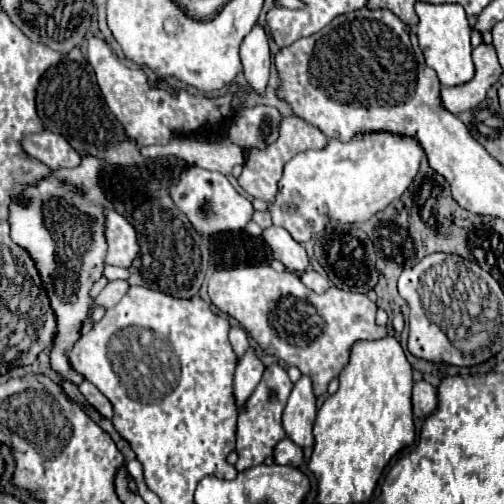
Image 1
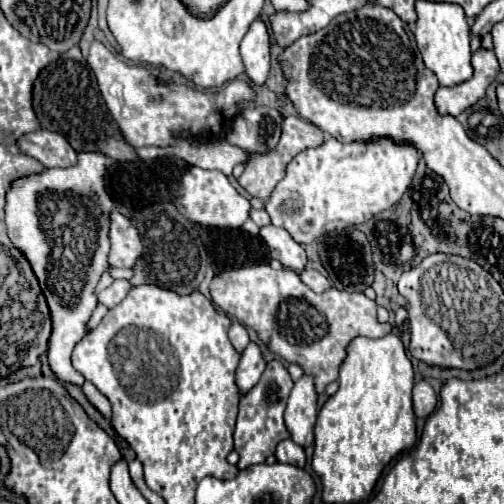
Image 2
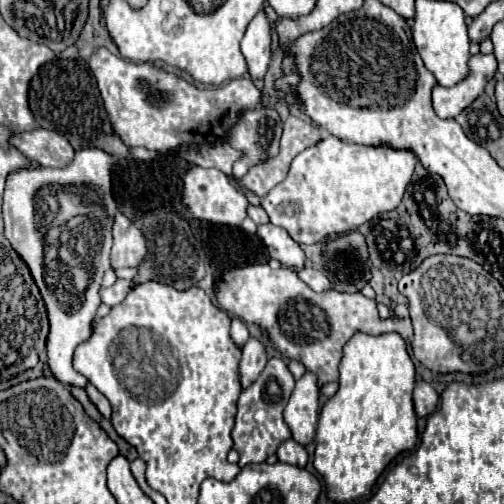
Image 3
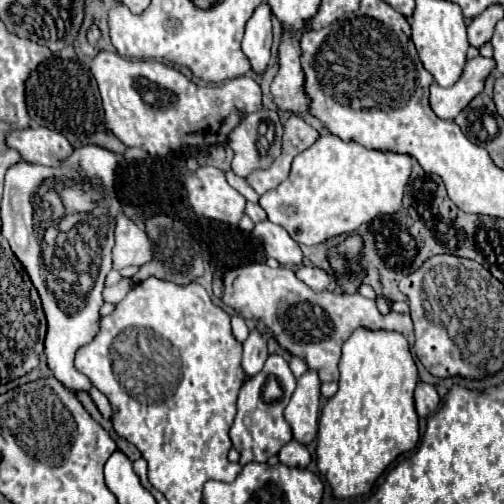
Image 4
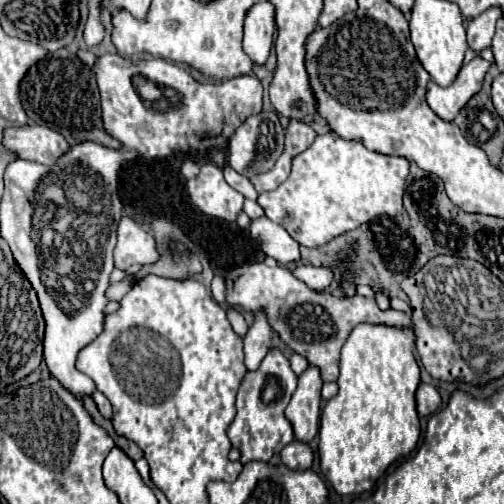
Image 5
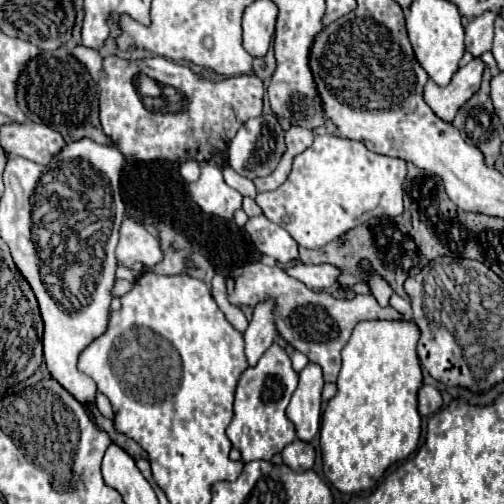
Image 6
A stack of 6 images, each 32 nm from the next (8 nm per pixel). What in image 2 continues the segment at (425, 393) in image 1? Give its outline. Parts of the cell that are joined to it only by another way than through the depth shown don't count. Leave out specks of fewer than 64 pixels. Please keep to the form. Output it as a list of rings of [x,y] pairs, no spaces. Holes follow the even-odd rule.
[[[420,380],[414,384],[414,412],[418,418],[426,418],[434,412],[436,408],[436,402],[438,402],[438,396],[434,392],[434,388],[426,382],[426,380]]]

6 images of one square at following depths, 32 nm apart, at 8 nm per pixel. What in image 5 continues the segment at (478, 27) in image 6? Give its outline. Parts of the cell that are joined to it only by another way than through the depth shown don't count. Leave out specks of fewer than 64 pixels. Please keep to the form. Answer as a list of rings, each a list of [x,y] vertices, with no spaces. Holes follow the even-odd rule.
[[[490,8],[486,12],[482,12],[480,16],[472,18],[470,24],[466,26],[466,38],[468,38],[468,46],[480,54],[482,50],[490,48],[492,44],[492,36],[494,36],[494,24],[496,20],[502,16],[500,8]]]

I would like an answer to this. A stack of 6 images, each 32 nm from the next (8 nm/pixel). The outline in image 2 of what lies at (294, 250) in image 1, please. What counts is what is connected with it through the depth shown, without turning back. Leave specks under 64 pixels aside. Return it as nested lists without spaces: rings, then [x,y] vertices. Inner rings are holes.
[[[262,226],[260,228],[260,236],[262,240],[268,244],[270,256],[276,258],[278,262],[282,262],[282,266],[302,272],[306,266],[306,252],[304,248],[292,240],[292,236],[278,226]]]

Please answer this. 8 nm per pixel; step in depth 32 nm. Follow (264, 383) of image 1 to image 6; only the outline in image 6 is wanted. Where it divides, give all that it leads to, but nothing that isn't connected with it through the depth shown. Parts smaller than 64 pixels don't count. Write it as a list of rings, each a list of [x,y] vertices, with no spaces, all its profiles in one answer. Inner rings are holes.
[[[272,344],[268,352],[256,362],[256,368],[246,368],[236,386],[234,416],[226,428],[226,434],[234,448],[240,450],[242,462],[270,460],[276,452],[282,452],[296,440],[296,426],[286,416],[286,406],[292,392],[298,386],[298,372],[292,368],[290,356],[278,344]]]

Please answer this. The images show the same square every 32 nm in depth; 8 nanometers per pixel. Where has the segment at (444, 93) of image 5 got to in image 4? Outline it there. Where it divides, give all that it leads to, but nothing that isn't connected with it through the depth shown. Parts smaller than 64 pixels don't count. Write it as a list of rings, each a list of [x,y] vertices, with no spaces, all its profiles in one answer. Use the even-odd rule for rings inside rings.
[[[476,56],[466,62],[464,72],[454,86],[442,88],[436,82],[432,82],[430,84],[430,108],[434,110],[434,114],[442,120],[454,120],[460,114],[460,110],[466,108],[468,102],[476,94],[482,92],[484,80],[494,68],[494,64],[496,62],[492,58],[488,60],[488,58]]]

